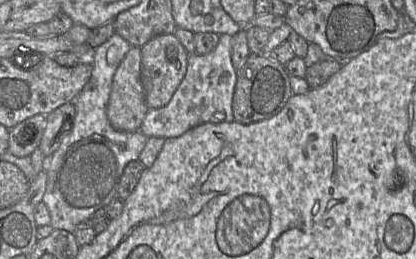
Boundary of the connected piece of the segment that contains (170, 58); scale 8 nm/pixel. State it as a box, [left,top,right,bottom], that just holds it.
[141,34,189,109]

